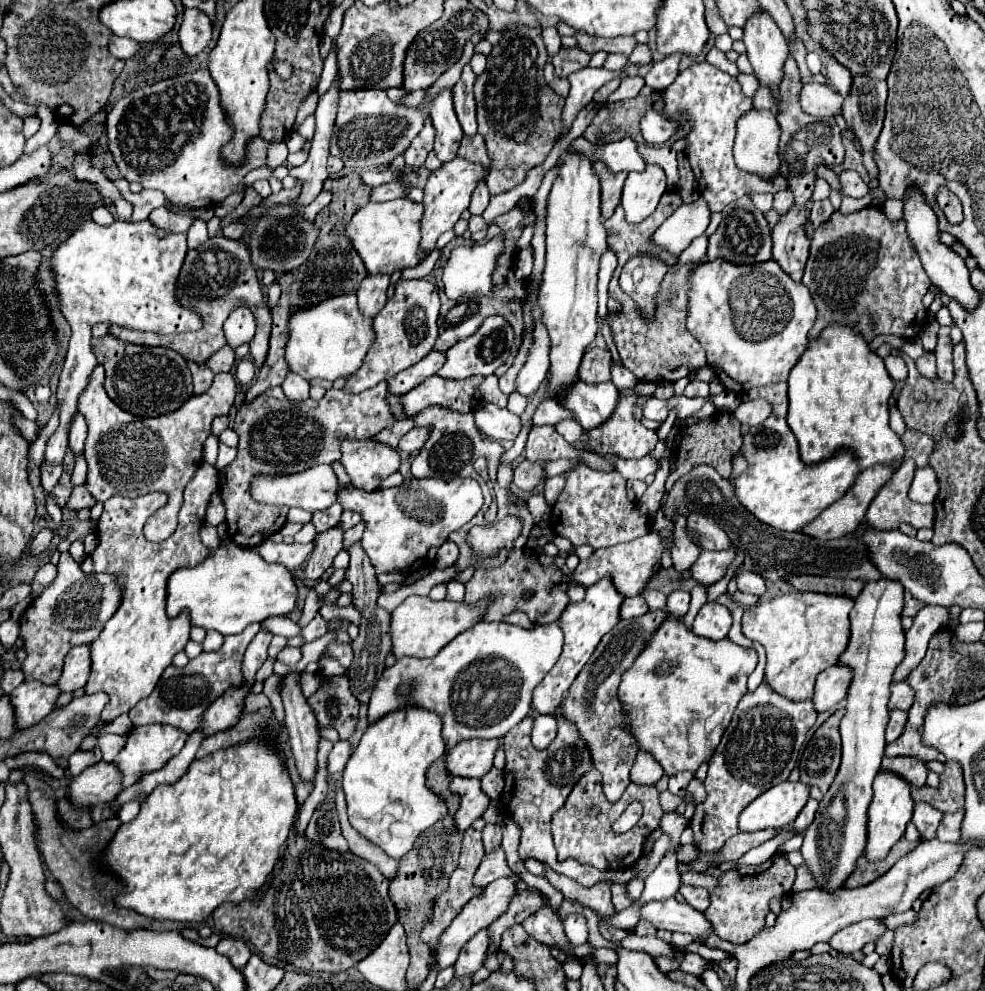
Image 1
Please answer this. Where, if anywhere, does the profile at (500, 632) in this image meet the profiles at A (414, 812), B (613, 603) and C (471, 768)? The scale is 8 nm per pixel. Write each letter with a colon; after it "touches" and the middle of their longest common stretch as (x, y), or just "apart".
A: touches (441, 724)
B: touches (551, 667)
C: touches (473, 739)

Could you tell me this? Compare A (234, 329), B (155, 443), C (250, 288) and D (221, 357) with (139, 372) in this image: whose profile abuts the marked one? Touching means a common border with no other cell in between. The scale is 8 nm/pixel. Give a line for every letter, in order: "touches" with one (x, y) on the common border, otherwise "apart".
A: apart
B: touches (130, 412)
C: touches (148, 345)
D: apart

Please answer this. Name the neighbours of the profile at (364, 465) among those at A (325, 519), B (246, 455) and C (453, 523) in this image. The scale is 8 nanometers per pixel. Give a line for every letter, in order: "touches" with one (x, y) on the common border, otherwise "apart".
A: apart
B: touches (350, 439)
C: touches (362, 490)

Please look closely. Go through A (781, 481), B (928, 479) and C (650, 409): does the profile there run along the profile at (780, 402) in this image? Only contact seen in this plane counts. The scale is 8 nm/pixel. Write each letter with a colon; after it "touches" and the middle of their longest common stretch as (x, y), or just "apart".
A: touches (779, 416)
B: apart
C: apart

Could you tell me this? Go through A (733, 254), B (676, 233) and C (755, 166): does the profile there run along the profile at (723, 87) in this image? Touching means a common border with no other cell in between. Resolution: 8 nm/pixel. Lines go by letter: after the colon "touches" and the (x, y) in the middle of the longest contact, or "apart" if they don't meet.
A: touches (734, 200)
B: touches (705, 204)
C: touches (733, 153)

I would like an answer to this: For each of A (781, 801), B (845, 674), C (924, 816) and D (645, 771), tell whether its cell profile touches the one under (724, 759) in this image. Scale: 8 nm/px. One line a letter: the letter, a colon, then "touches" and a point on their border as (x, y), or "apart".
A: touches (756, 799)
B: touches (813, 707)
C: apart
D: apart

